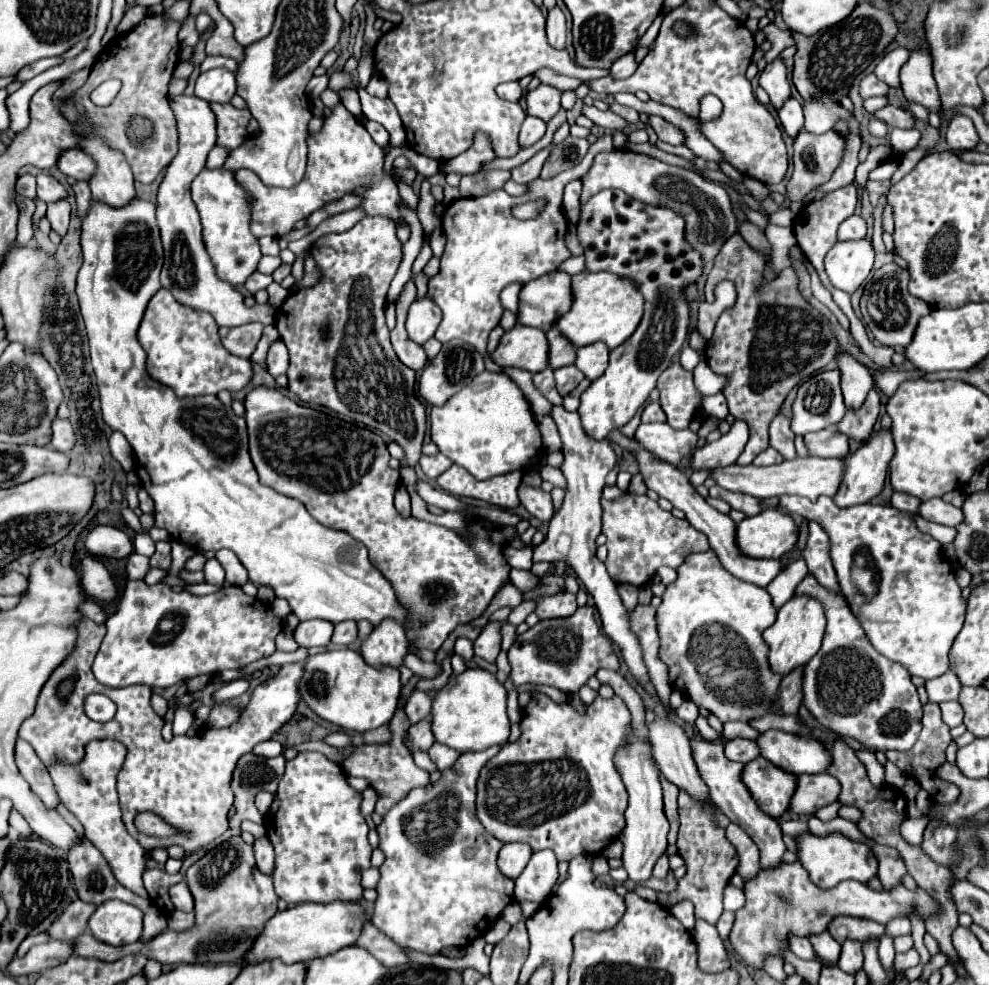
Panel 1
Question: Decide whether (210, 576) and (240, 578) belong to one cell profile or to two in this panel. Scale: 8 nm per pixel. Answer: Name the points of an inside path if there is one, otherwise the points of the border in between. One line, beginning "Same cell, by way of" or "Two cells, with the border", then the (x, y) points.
Two cells, with the border (215, 558), (221, 563), (221, 566), (223, 566), (223, 568), (225, 569), (226, 581)

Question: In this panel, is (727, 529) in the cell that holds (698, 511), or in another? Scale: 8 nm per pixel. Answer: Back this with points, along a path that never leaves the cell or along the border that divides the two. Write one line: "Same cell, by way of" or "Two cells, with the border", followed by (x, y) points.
Same cell, by way of (711, 522)

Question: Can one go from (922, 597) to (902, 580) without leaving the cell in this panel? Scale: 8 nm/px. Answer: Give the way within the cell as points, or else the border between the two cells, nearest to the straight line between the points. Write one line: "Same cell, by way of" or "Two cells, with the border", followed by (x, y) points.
Same cell, by way of (912, 592)

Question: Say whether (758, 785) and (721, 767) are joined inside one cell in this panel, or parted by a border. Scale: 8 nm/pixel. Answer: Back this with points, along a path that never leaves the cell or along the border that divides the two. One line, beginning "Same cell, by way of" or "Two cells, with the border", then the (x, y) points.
Two cells, with the border (746, 764), (742, 773), (742, 781), (749, 789), (749, 792), (751, 792), (755, 802), (761, 807), (761, 810), (777, 820)

